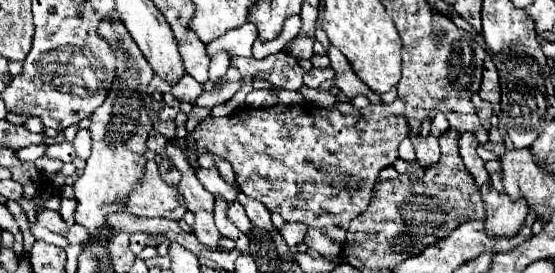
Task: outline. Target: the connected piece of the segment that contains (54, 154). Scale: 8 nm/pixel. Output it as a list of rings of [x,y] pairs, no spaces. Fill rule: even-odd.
[[[69,141],[49,145],[47,151],[45,151],[45,155],[51,157],[51,159],[61,159],[63,163],[71,163],[77,157],[75,155],[75,149],[73,149],[73,143],[69,143]]]

